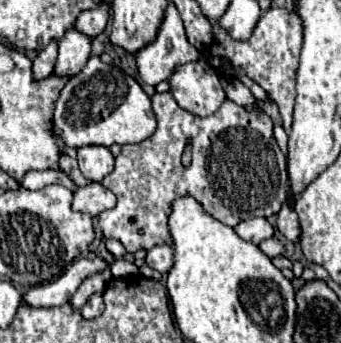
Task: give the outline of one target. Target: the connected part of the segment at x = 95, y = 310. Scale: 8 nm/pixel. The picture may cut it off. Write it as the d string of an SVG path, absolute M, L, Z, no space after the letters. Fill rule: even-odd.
M95 293L91 295L91 299L87 301L87 305L81 309L81 317L83 319L95 319L103 313L103 299L101 299L101 293Z

